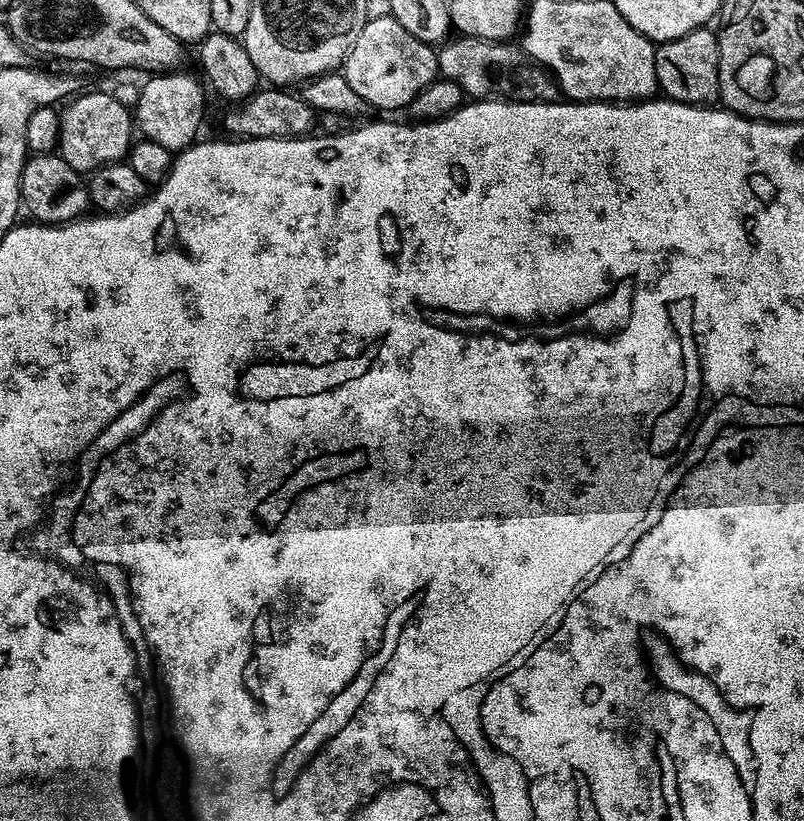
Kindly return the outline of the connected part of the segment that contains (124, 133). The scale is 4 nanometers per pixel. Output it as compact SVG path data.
M86 92L60 112L58 154L79 174L92 174L104 165L121 163L134 144L134 116L129 105L127 108L108 92Z

